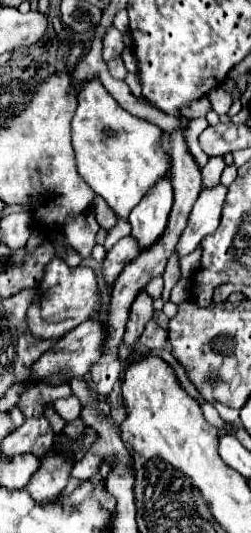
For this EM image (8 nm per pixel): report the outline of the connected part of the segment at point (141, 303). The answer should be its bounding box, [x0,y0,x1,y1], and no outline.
[123,291,153,349]

